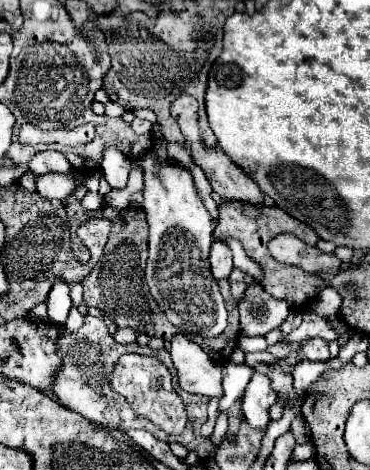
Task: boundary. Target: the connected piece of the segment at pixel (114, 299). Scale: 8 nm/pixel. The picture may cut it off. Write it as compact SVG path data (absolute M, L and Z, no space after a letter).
M102 207L99 211L90 212L88 217L72 217L67 211L71 229L78 229L91 218L91 214L108 217L112 221L112 233L104 247L104 255L82 281L84 303L88 307L102 309L108 317L116 321L118 327L132 327L138 333L148 333L150 337L162 337L164 341L170 341L170 337L176 333L174 325L166 319L166 315L162 315L144 281L144 269L148 259L148 225L142 207L128 207L126 211L122 211L122 219L118 219L118 211L114 211L114 207Z

